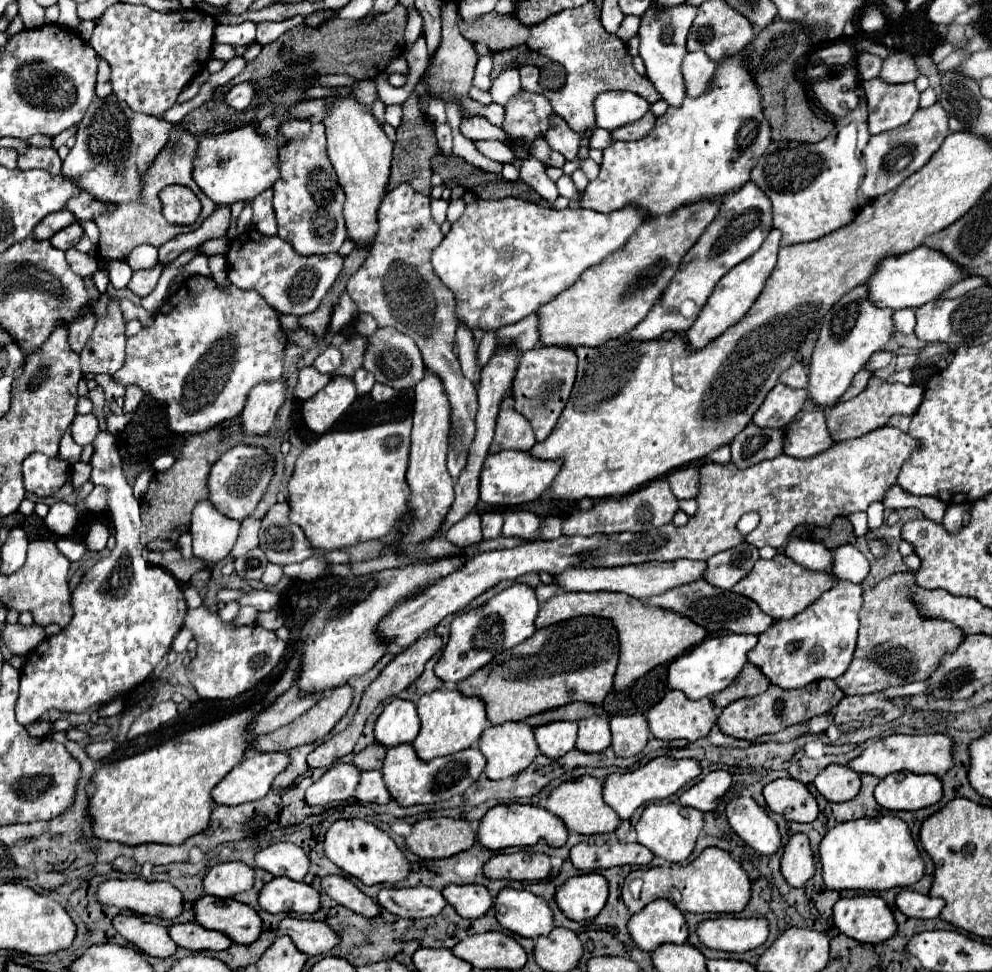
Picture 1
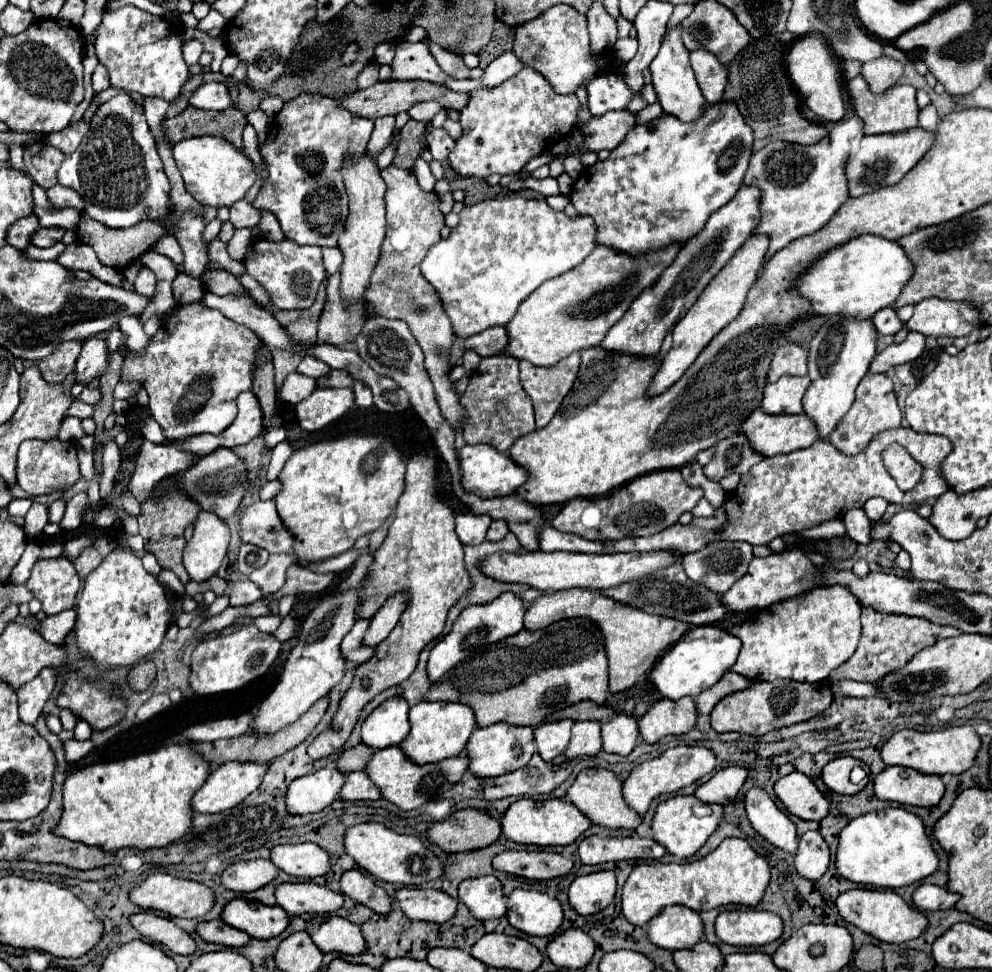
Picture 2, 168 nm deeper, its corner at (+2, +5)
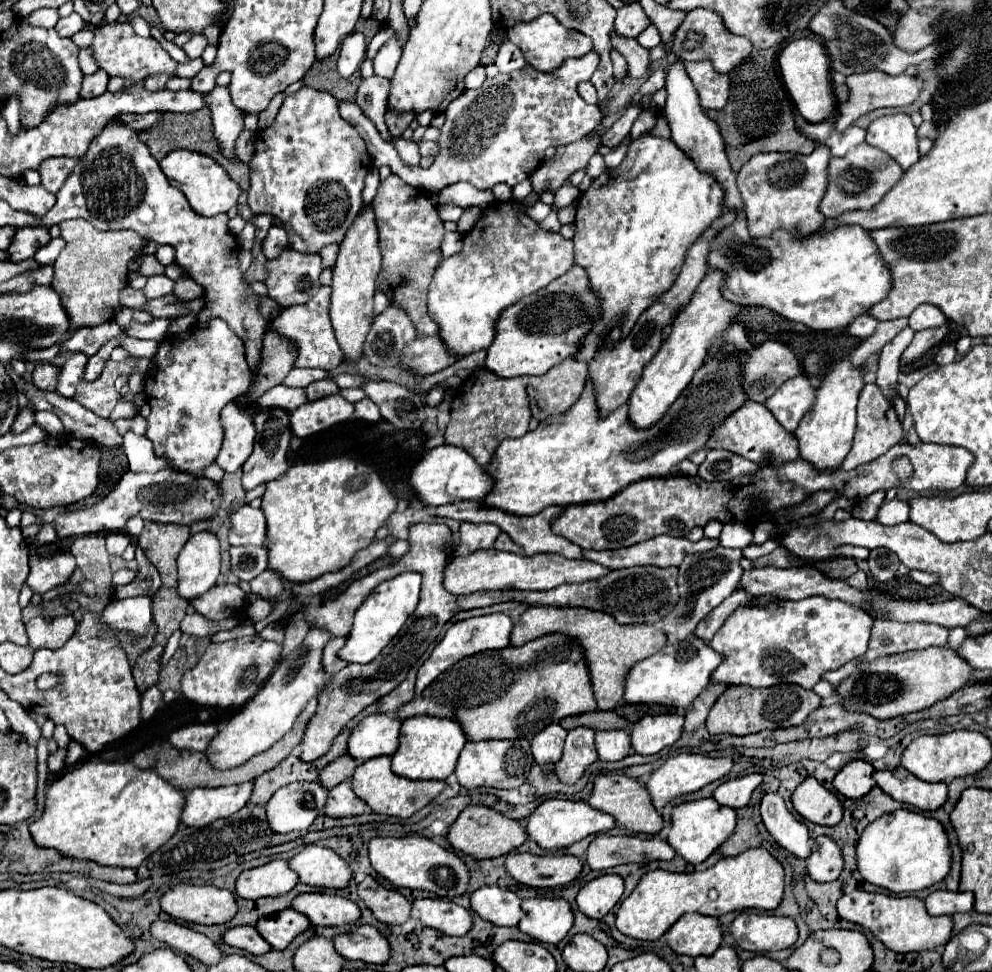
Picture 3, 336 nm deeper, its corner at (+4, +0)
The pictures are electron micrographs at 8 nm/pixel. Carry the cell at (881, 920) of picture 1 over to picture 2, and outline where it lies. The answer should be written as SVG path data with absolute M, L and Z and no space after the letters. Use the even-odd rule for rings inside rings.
M851 889L837 897L835 901L839 915L843 921L859 927L863 933L873 935L879 941L885 943L905 943L909 939L915 939L923 933L927 919L923 913L915 911L911 905L907 905L895 891L881 891L881 889Z

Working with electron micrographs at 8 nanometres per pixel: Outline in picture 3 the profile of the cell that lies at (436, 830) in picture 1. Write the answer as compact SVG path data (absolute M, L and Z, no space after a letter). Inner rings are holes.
M469 806L459 814L447 838L455 850L461 850L477 860L483 860L483 858L499 858L509 854L511 850L519 848L529 836L525 834L525 828L521 826L521 822L487 806Z

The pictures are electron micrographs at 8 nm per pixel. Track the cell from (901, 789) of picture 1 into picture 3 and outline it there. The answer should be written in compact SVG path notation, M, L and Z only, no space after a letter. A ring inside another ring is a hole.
M903 768L895 770L879 770L873 774L873 780L881 790L891 794L895 800L903 804L917 806L921 810L937 810L947 800L947 784L943 782L925 782L917 776L909 774Z

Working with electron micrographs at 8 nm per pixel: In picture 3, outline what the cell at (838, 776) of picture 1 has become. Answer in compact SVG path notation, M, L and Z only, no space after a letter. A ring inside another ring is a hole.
M853 760L845 764L833 780L837 792L847 798L863 798L873 786L873 766L865 760Z

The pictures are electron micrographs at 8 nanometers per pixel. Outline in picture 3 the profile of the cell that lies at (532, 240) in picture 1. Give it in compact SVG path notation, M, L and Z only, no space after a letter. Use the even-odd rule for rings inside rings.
M515 200L491 204L473 230L463 236L463 250L443 258L431 280L427 308L433 322L439 324L441 342L457 358L489 348L501 310L563 276L573 264L571 240L545 232Z

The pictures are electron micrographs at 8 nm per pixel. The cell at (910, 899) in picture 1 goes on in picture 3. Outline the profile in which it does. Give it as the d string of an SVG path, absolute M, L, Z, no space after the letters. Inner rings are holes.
M937 890L929 894L925 900L927 912L931 916L943 916L943 914L957 914L957 912L969 912L973 910L975 896L971 892L949 892L949 890Z

